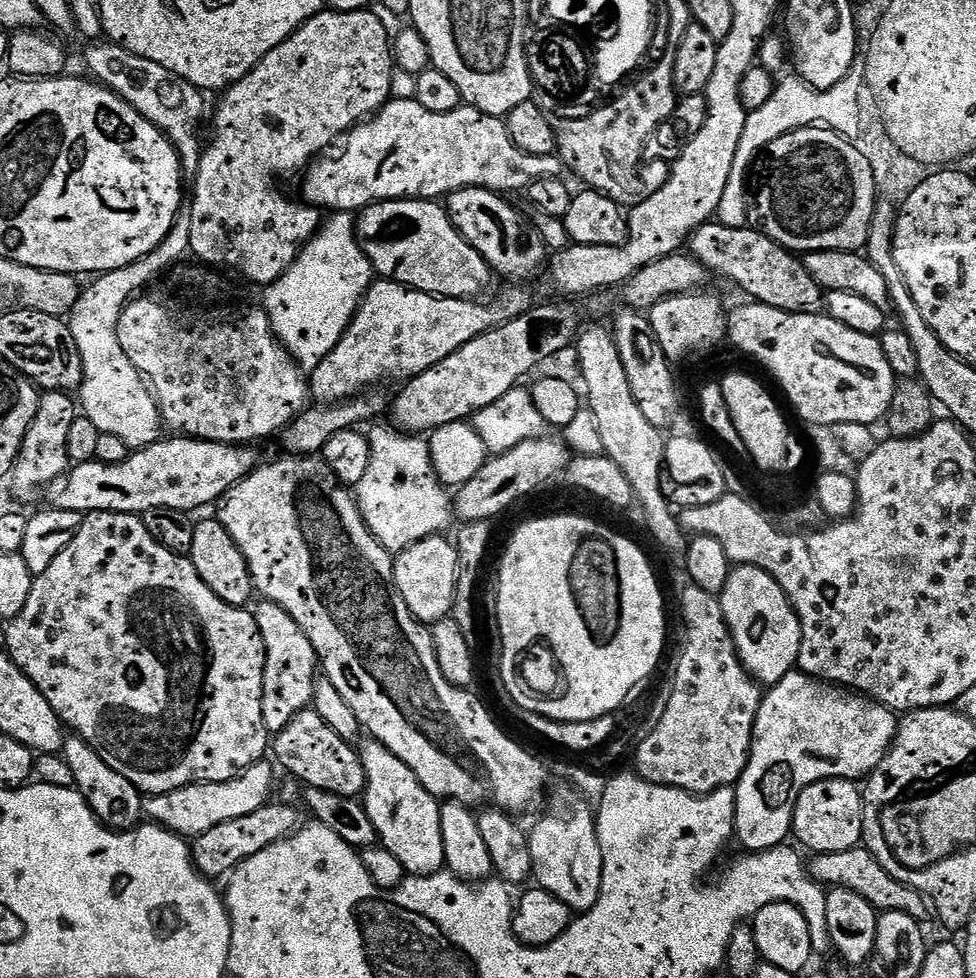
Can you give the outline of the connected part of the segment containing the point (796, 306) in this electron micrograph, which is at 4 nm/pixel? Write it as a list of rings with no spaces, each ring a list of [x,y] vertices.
[[[709,222],[696,228],[686,241],[687,251],[709,273],[716,275],[717,272],[725,276],[755,303],[774,306],[790,314],[817,314],[825,307],[824,289],[818,286],[818,282],[814,282],[814,278],[810,278],[810,272],[797,253],[783,248],[757,228],[735,228],[732,224],[716,223]]]

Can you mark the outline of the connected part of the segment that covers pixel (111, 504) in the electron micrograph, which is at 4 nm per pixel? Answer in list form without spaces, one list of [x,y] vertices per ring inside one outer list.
[[[176,434],[171,438],[173,440],[161,438],[152,444],[147,444],[145,448],[135,449],[117,464],[89,462],[69,467],[63,476],[60,476],[53,484],[48,485],[46,489],[47,507],[70,510],[81,514],[89,512],[143,514],[146,510],[154,510],[155,508],[169,508],[170,510],[189,513],[198,506],[215,505],[224,493],[229,492],[238,481],[244,480],[258,467],[255,447],[243,444],[223,444],[217,440],[197,440],[194,436],[183,434]]]

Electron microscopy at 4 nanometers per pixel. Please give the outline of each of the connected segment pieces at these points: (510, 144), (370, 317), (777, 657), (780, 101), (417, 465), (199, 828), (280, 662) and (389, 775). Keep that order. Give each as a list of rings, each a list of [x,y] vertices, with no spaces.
[[[395,98],[389,99],[388,103],[371,117],[367,122],[361,122],[343,137],[342,145],[344,149],[341,150],[337,156],[328,156],[332,154],[324,154],[319,158],[309,163],[304,176],[304,196],[303,199],[309,205],[315,206],[317,209],[331,210],[332,212],[351,212],[353,214],[359,213],[361,210],[368,207],[370,204],[379,204],[381,200],[410,200],[419,198],[422,200],[435,201],[436,196],[441,198],[447,197],[449,194],[457,192],[459,188],[489,188],[491,192],[498,192],[501,194],[509,194],[508,192],[517,192],[524,190],[524,180],[534,182],[536,180],[536,172],[528,172],[528,157],[522,150],[518,150],[518,146],[514,146],[514,142],[508,133],[508,125],[499,116],[491,116],[485,112],[480,112],[471,106],[461,106],[455,108],[453,112],[446,114],[434,114],[430,110],[426,110],[426,106],[422,106],[419,102],[414,100],[397,100]]]
[[[377,279],[368,287],[338,346],[317,368],[311,369],[311,399],[328,406],[359,397],[363,388],[380,384],[383,380],[407,381],[430,370],[442,362],[442,358],[466,346],[466,342],[524,315],[533,307],[534,300],[520,288],[508,288],[492,305],[480,303],[484,302],[476,298],[437,298],[429,292],[407,288],[405,284]]]
[[[741,564],[731,569],[719,597],[740,663],[749,676],[764,686],[786,678],[786,674],[797,667],[800,658],[800,619],[782,586],[778,586],[766,570],[753,564]]]
[[[853,70],[829,88],[815,88],[806,81],[789,74],[777,83],[770,94],[770,102],[758,106],[758,110],[748,113],[748,121],[742,130],[740,149],[743,153],[756,154],[763,145],[774,142],[799,128],[819,126],[837,132],[846,140],[855,142],[858,138],[858,90],[866,81],[859,71]]]
[[[389,425],[386,426],[367,429],[368,445],[371,446],[370,464],[366,466],[362,478],[354,485],[354,501],[367,528],[371,530],[379,544],[388,552],[399,554],[414,542],[447,531],[446,528],[454,522],[454,513],[451,509],[449,493],[447,496],[447,489],[437,479],[432,468],[428,440],[416,434],[402,433]]]
[[[267,759],[252,764],[241,776],[226,782],[213,784],[191,784],[178,790],[170,790],[157,796],[145,795],[144,816],[151,823],[175,832],[177,836],[195,838],[206,834],[206,830],[214,830],[222,822],[234,822],[234,818],[246,818],[246,814],[254,814],[254,810],[263,808],[269,803],[272,792],[273,765]]]
[[[260,602],[260,605],[254,608],[254,615],[258,630],[262,630],[262,642],[266,646],[262,722],[269,734],[275,734],[311,705],[312,686],[318,679],[318,661],[310,638],[306,638],[298,622],[294,622],[294,618],[290,618],[290,614],[282,610],[282,606]]]
[[[368,738],[365,741],[358,748],[366,772],[362,803],[370,822],[374,822],[377,841],[402,862],[405,873],[412,875],[413,872],[416,878],[437,875],[445,867],[441,801],[414,778],[414,770],[410,770],[402,758],[390,754],[390,750],[377,740]]]

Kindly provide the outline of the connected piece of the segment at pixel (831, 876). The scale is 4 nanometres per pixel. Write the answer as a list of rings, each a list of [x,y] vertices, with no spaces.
[[[863,846],[841,852],[821,852],[811,859],[810,875],[821,886],[845,888],[854,894],[860,894],[866,898],[866,902],[870,902],[870,906],[876,908],[877,913],[901,912],[910,914],[910,918],[921,922],[933,919],[934,909],[928,897],[923,892],[906,886],[906,882],[894,878],[894,874],[890,874],[890,870],[886,870],[886,866],[882,866],[882,862],[878,862],[878,858],[874,858],[874,854]]]

